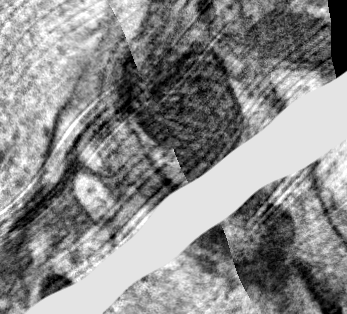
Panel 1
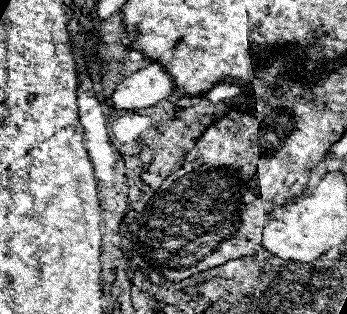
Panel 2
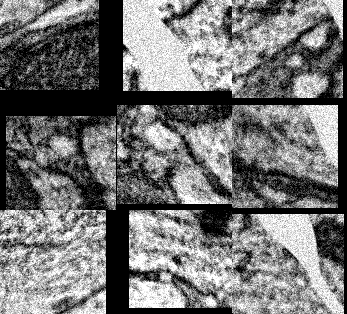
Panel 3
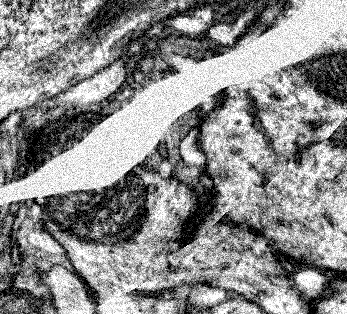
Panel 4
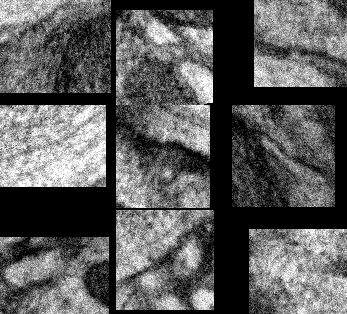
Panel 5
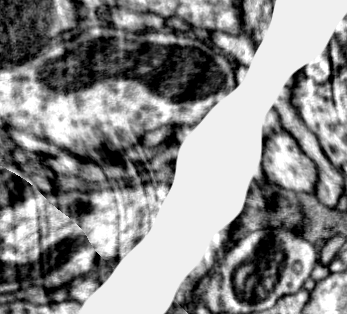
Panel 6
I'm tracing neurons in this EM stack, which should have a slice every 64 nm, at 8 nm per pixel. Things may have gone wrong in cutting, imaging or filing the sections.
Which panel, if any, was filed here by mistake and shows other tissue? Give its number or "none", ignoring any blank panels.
6

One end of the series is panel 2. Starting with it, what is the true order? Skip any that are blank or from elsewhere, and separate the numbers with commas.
2, 1, 5, 3, 4

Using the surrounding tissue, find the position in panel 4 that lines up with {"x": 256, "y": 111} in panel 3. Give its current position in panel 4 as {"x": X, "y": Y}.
{"x": 314, "y": 211}

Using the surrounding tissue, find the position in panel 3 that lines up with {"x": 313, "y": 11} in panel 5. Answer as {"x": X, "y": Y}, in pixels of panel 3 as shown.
{"x": 177, "y": 246}

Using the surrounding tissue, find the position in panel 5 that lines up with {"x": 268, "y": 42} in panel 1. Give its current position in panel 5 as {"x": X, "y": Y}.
{"x": 161, "y": 69}

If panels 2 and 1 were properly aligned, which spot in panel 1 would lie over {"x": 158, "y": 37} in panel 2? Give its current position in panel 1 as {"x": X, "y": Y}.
{"x": 93, "y": 249}

